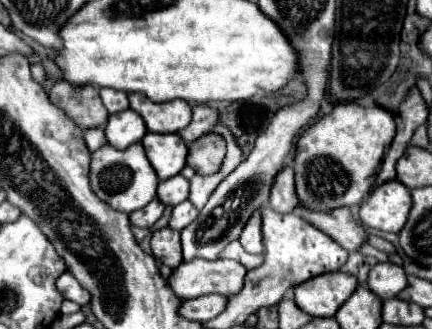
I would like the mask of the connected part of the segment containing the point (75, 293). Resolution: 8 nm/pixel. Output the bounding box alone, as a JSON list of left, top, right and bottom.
[56,272,90,306]

